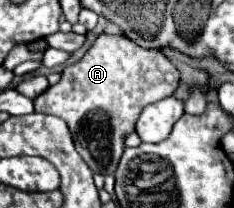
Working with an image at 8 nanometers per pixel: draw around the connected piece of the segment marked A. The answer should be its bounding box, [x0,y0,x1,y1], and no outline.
[33,33,179,175]

